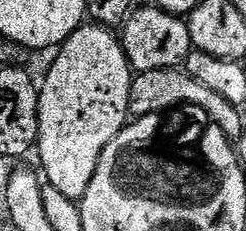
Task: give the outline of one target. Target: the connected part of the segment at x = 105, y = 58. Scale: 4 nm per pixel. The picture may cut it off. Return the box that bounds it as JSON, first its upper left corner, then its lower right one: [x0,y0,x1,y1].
[35,24,135,200]

